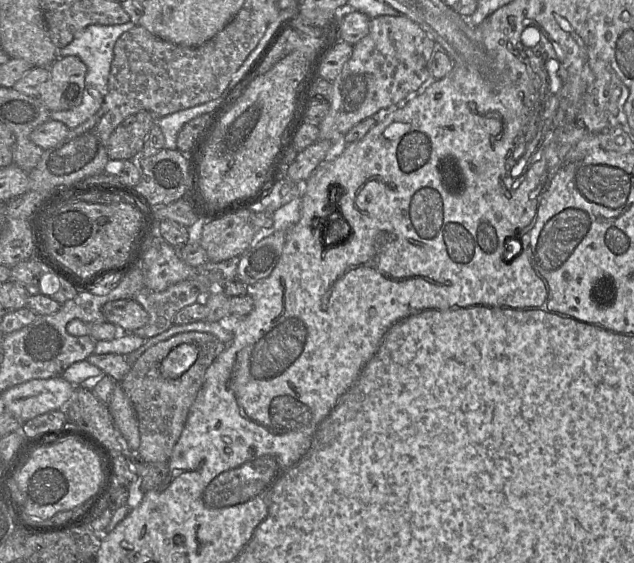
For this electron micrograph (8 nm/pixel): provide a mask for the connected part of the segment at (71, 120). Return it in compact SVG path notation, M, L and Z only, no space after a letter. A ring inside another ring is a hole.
M132 21L117 25L89 25L77 32L74 39L67 46L59 49L59 57L77 56L87 66L85 76L85 90L82 103L72 109L51 111L50 119L64 123L69 129L74 129L92 117L102 106L104 97L108 93L108 79L113 60L113 49L117 39L126 31L136 26Z

